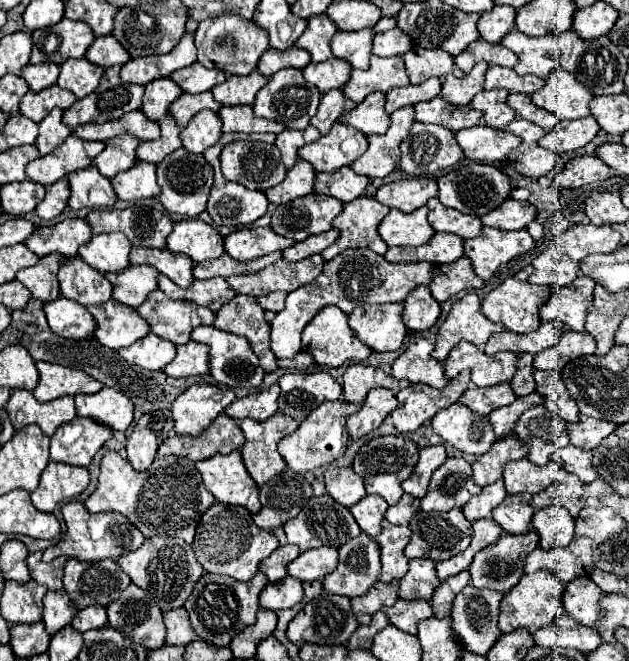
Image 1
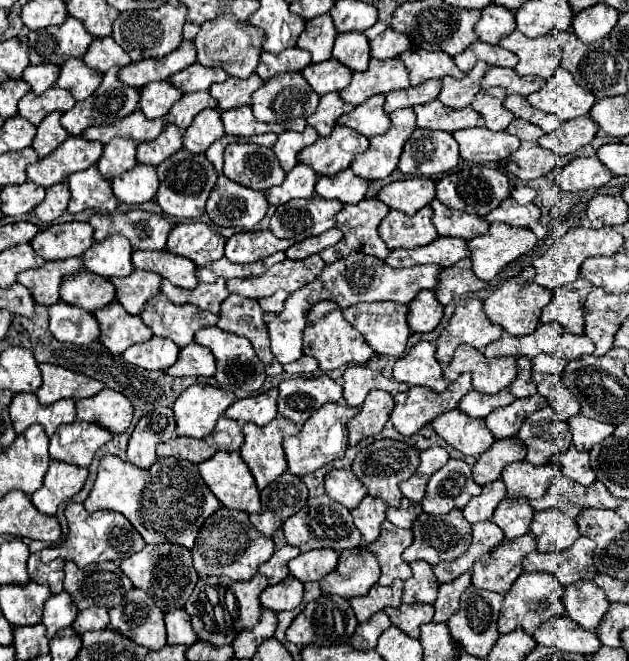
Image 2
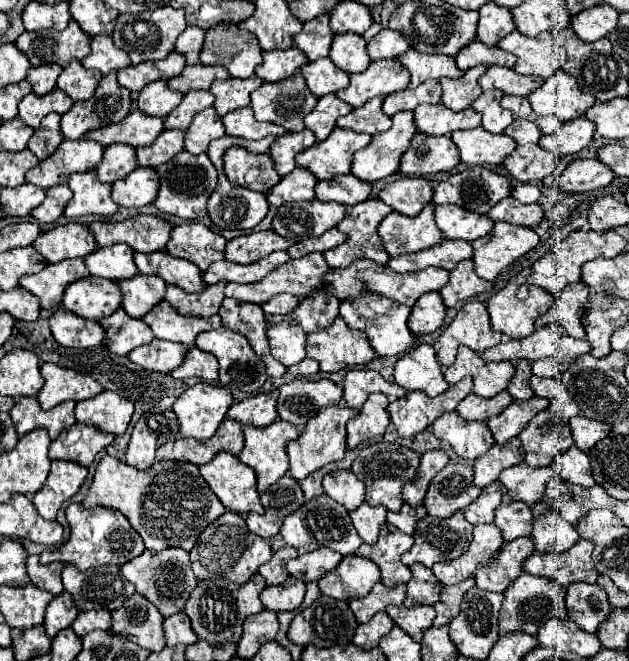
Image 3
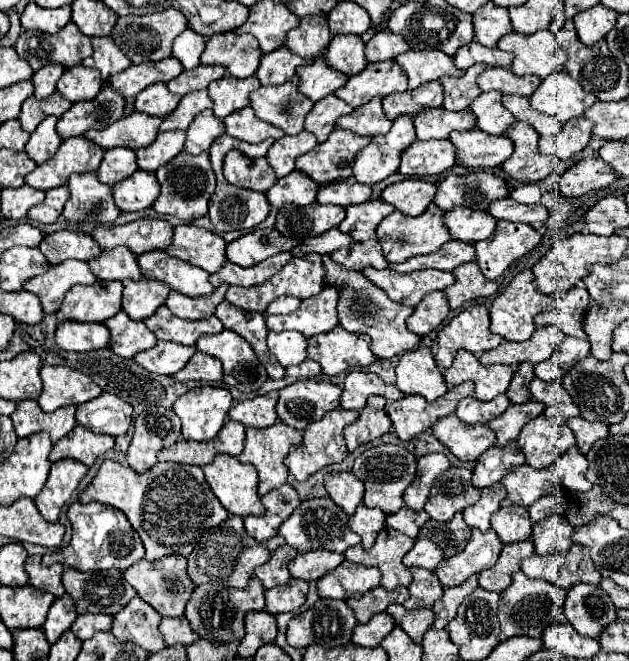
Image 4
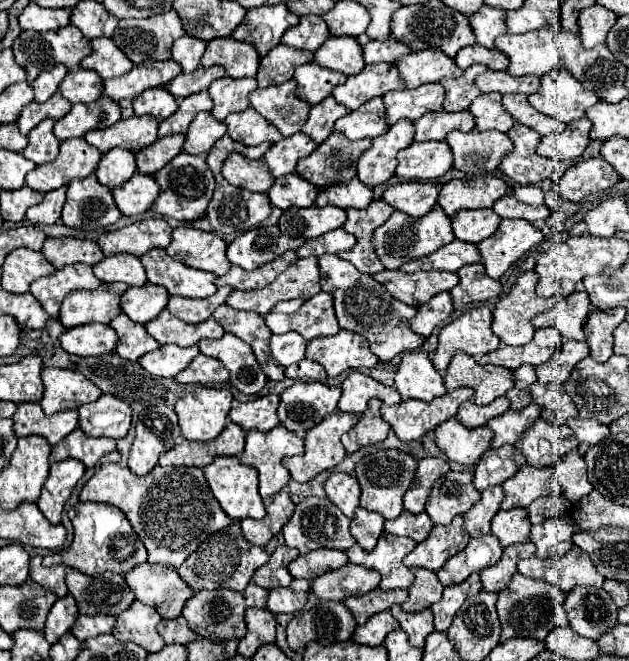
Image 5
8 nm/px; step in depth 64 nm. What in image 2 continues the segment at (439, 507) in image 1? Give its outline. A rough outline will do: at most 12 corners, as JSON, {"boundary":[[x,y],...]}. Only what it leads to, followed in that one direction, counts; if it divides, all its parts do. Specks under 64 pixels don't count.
{"boundary":[[464,460],[428,480],[422,510],[464,508],[482,488]]}

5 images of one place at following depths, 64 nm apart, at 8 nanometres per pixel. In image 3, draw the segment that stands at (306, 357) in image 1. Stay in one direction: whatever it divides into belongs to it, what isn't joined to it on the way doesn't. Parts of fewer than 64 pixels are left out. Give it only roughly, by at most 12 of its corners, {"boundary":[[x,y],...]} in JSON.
{"boundary":[[304,358],[300,364],[290,366],[292,376],[314,376],[316,360]]}

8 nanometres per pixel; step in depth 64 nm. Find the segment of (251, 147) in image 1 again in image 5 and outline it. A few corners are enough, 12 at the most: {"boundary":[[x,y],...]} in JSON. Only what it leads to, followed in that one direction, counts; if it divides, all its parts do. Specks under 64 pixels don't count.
{"boundary":[[242,154],[224,160],[222,174],[232,186],[268,192],[274,176],[264,160]]}

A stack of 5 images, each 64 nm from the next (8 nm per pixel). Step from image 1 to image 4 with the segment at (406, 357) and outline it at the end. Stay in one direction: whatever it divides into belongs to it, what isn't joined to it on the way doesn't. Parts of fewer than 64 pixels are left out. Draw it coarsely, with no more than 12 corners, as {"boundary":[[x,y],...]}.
{"boundary":[[430,348],[406,352],[396,386],[434,402],[448,388]]}

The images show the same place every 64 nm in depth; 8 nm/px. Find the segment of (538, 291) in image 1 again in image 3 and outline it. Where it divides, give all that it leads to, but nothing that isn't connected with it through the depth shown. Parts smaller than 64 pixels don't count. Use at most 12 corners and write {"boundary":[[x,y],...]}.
{"boundary":[[512,278],[488,300],[492,328],[526,338],[554,296]]}

